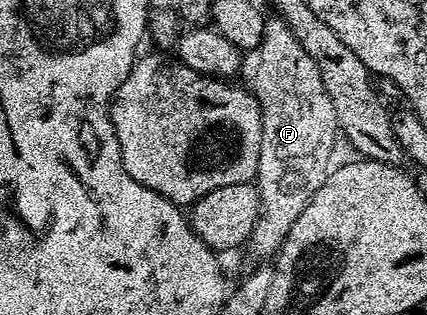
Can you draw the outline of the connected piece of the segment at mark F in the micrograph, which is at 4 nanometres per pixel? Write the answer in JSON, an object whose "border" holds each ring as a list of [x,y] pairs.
{"border":[[[268,17],[263,23],[263,39],[257,51],[259,59],[255,62],[255,86],[253,93],[259,101],[259,111],[263,117],[263,135],[261,136],[261,156],[257,189],[259,191],[259,219],[249,239],[249,247],[255,254],[278,255],[283,241],[289,236],[289,228],[293,228],[293,220],[305,212],[305,204],[313,200],[313,196],[325,184],[328,174],[333,169],[331,157],[335,154],[335,134],[340,133],[337,124],[337,112],[333,112],[333,100],[329,100],[329,92],[325,92],[325,84],[321,84],[321,72],[301,48],[297,36],[283,22],[282,17]]]}

